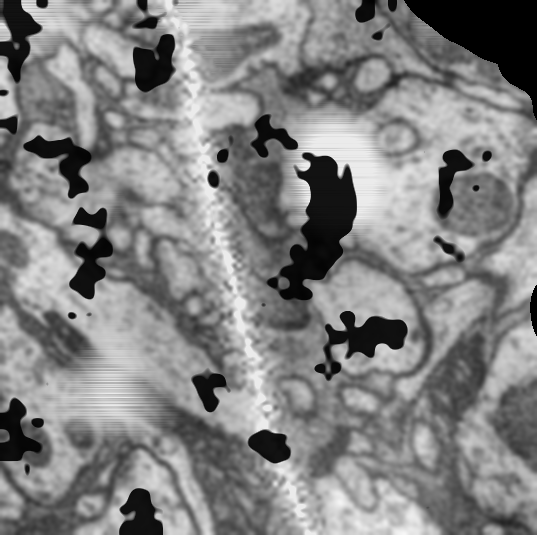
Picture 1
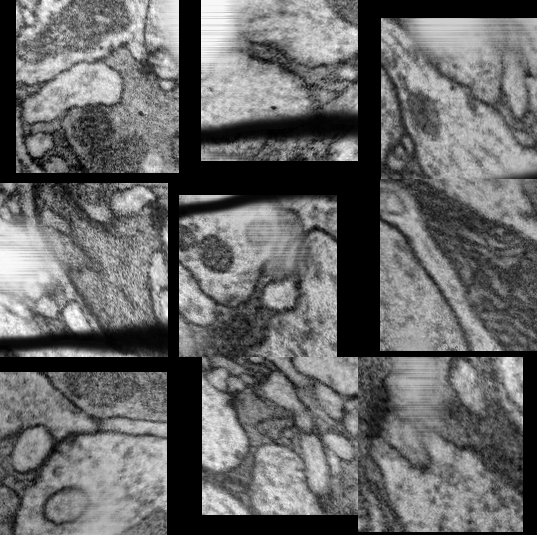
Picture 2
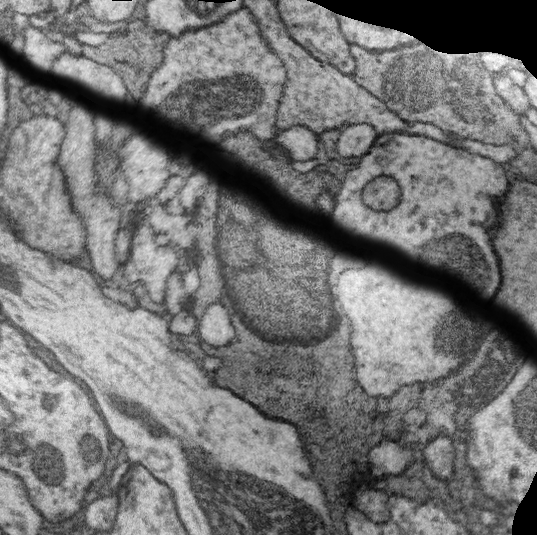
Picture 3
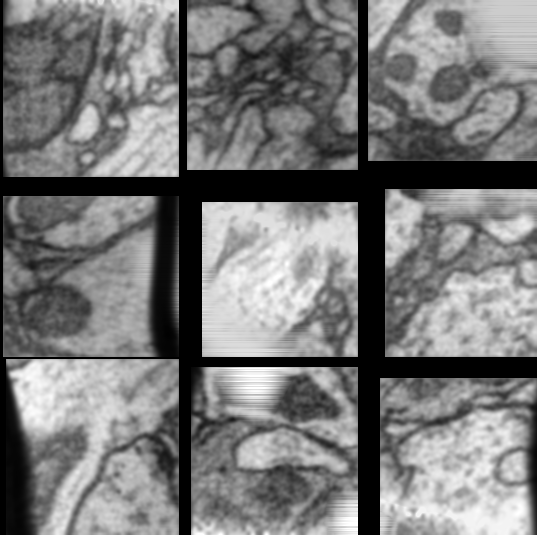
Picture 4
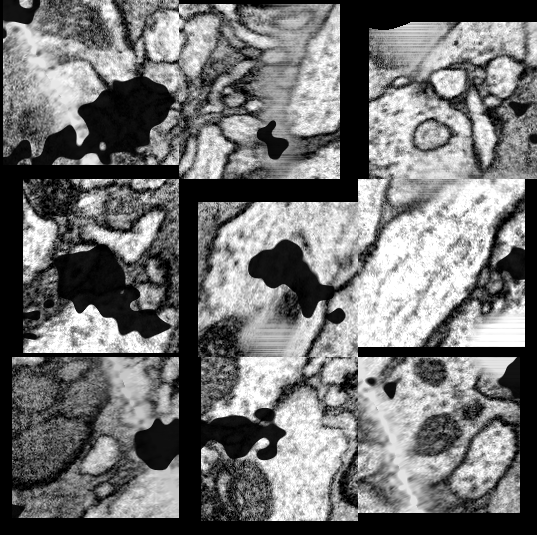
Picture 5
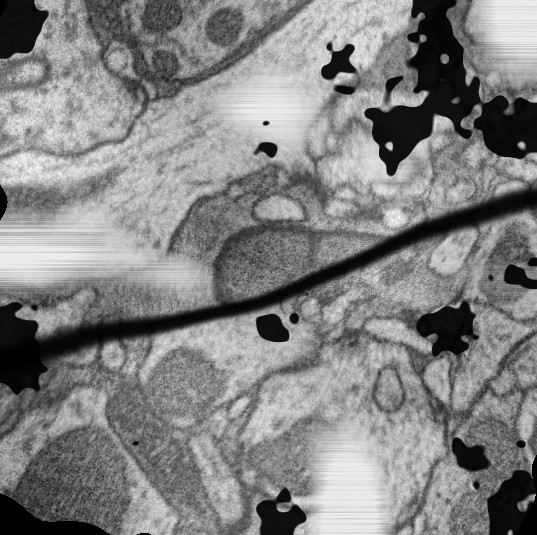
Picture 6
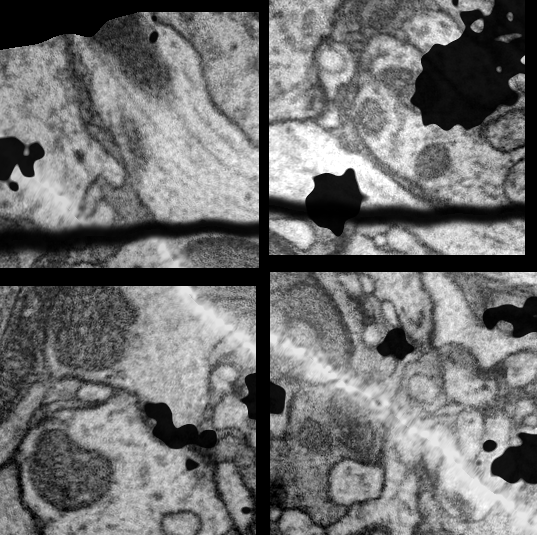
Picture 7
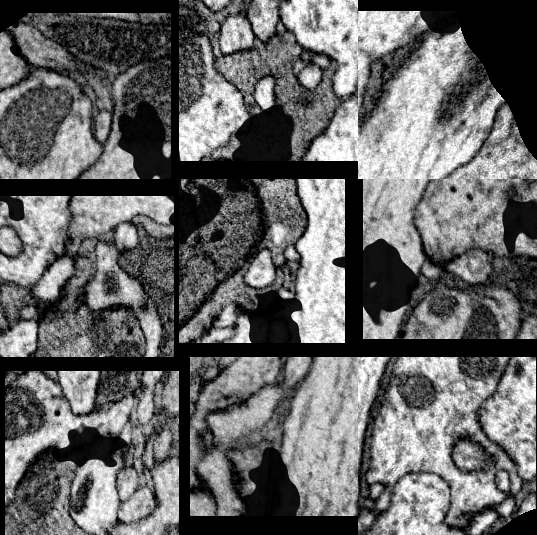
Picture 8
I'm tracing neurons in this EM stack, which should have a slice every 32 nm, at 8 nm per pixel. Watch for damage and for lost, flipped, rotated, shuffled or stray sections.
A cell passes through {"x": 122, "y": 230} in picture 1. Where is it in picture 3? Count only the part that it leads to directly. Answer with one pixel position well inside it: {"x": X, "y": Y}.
{"x": 76, "y": 154}

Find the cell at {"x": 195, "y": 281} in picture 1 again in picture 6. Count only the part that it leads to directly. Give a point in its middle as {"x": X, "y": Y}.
{"x": 361, "y": 158}

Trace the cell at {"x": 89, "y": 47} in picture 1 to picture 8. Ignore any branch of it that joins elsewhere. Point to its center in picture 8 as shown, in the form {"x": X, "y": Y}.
{"x": 95, "y": 501}

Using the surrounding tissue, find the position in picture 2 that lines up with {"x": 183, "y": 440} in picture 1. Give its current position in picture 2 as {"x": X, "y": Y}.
{"x": 410, "y": 198}

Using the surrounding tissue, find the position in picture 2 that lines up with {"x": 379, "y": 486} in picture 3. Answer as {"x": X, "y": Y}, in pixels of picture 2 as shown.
{"x": 407, "y": 419}

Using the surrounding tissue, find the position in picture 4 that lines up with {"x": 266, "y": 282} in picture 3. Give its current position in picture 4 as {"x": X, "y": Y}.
{"x": 47, "y": 89}

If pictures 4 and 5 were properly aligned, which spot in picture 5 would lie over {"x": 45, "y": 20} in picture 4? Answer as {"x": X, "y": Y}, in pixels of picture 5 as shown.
{"x": 48, "y": 361}

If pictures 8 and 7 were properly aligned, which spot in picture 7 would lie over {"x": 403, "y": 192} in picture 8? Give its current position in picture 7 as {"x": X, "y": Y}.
{"x": 229, "y": 155}

